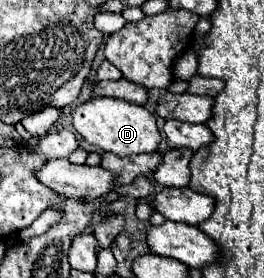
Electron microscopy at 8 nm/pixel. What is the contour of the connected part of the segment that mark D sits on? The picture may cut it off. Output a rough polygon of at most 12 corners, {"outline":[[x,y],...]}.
{"outline":[[96,97],[74,129],[118,157],[154,153],[156,119],[142,105]]}

